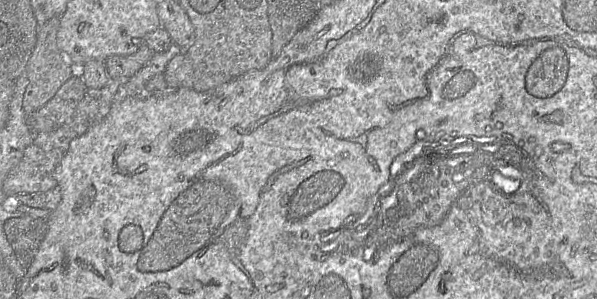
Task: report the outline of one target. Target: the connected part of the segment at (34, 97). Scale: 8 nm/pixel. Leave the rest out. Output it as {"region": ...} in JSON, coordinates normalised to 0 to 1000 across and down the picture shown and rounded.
{"region":[[[90,54],[70,87],[62,87],[64,124],[60,154],[40,237],[49,268],[39,328],[39,365],[45,388],[57,381],[74,355],[127,237],[127,221],[117,197],[117,187],[106,174],[95,147],[101,60],[101,54]]]}

